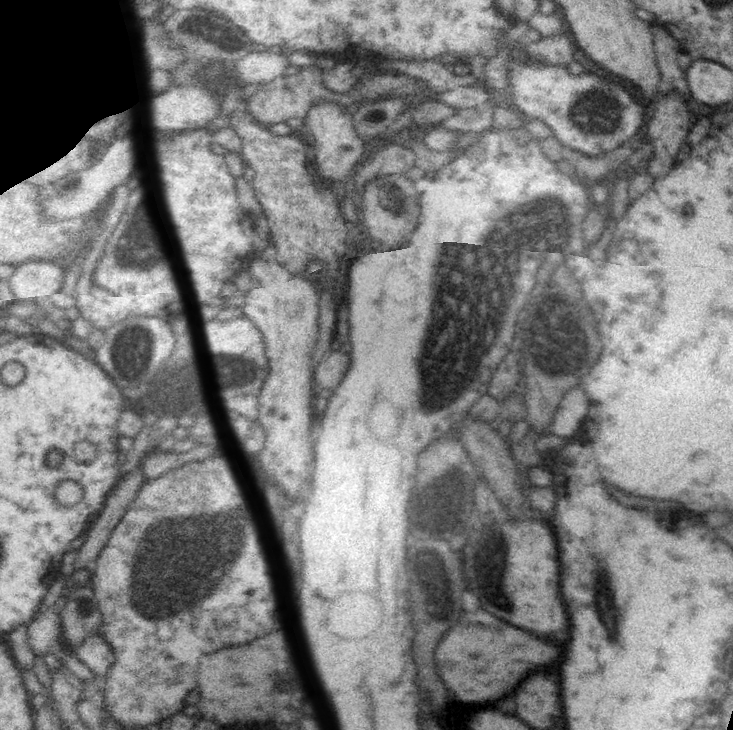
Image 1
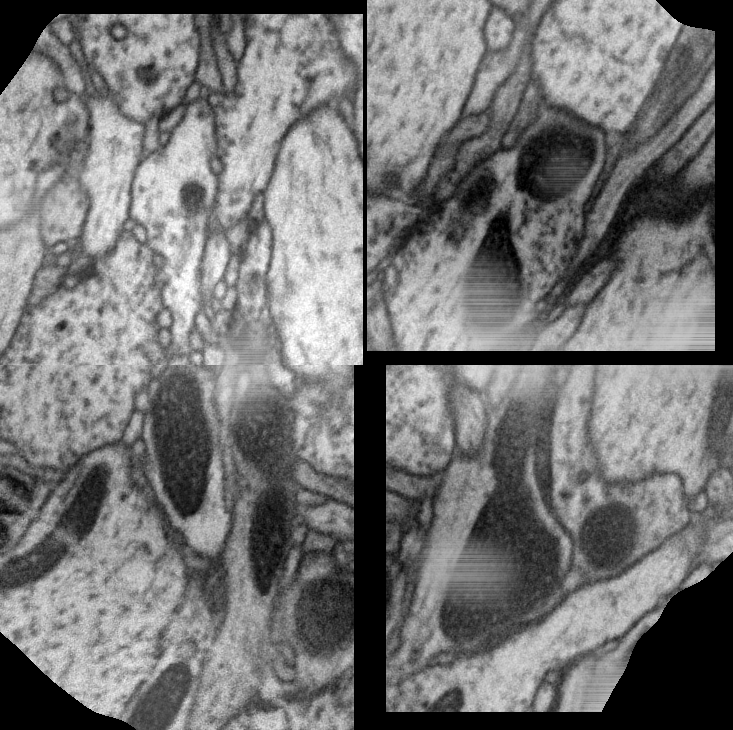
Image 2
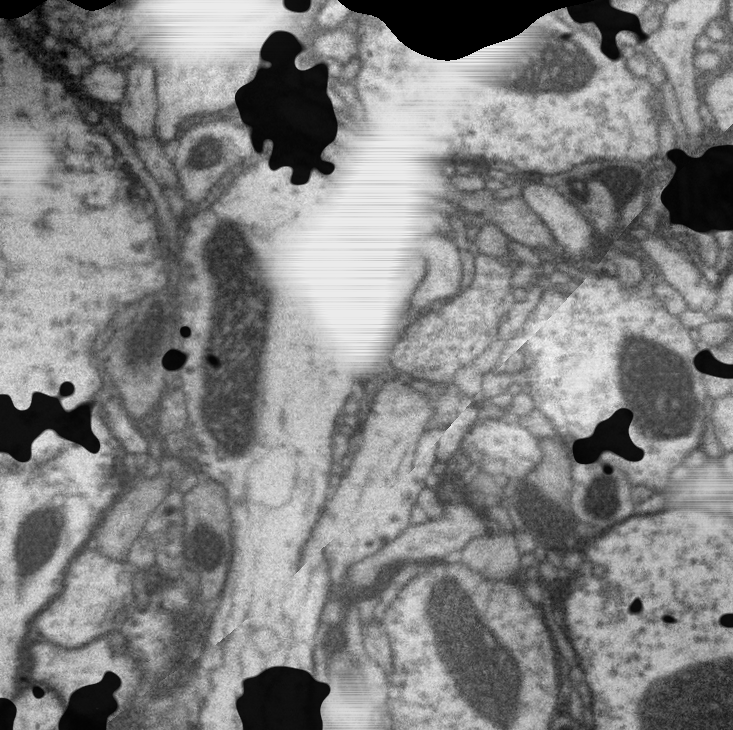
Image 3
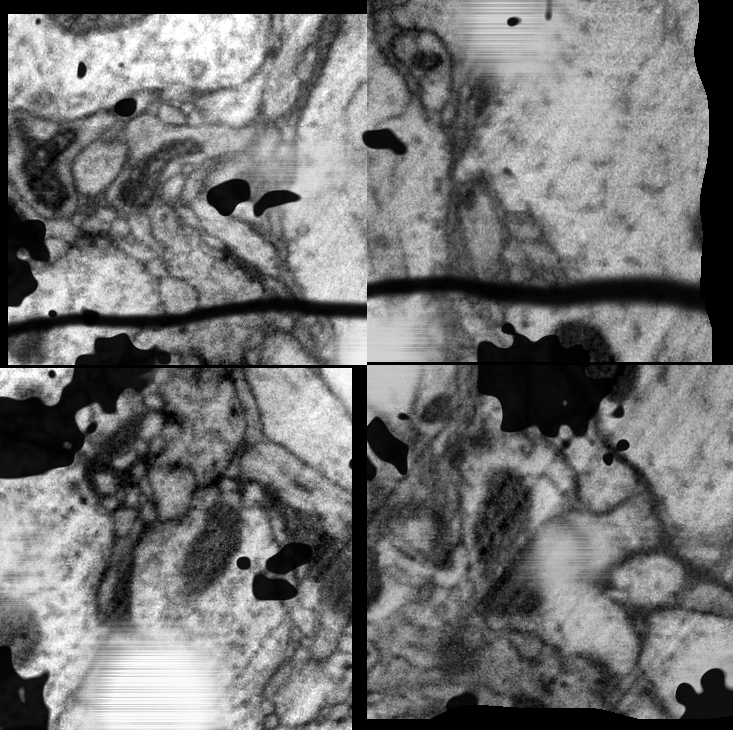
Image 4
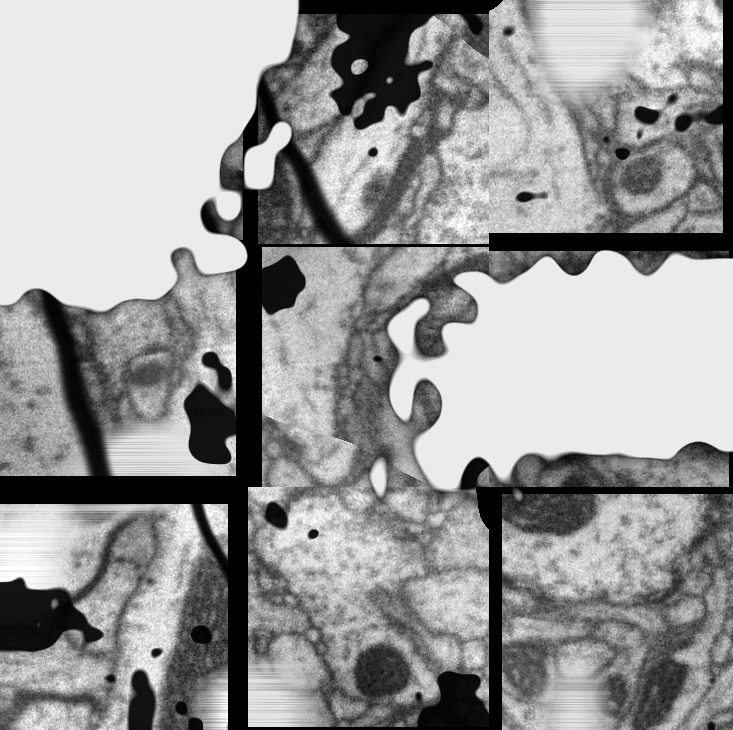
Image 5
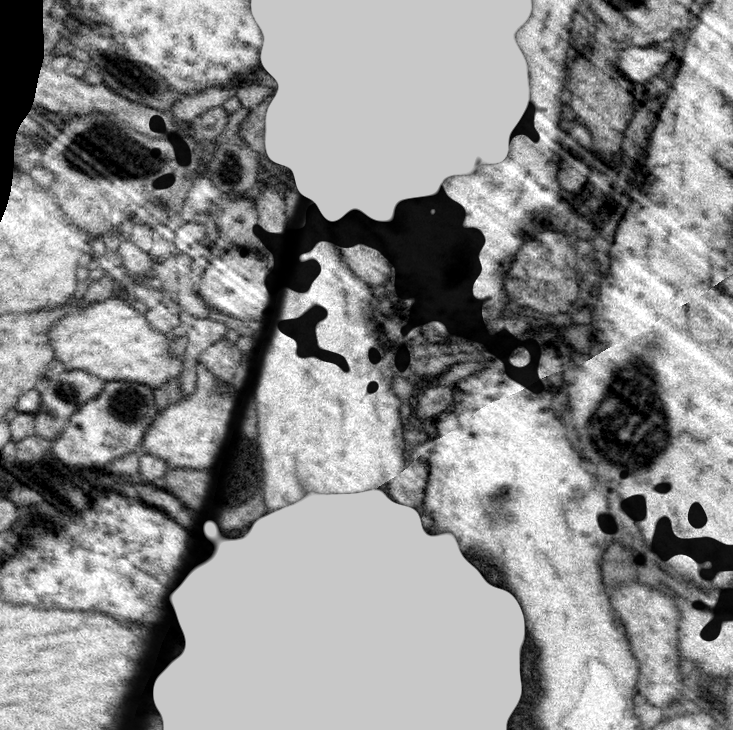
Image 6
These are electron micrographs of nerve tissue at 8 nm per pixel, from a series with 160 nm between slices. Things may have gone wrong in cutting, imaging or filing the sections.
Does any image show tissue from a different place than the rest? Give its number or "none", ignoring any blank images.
2

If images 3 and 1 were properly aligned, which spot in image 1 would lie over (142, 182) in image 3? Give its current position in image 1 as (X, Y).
(654, 169)

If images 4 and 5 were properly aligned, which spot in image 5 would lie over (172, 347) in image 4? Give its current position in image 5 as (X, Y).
(257, 629)

